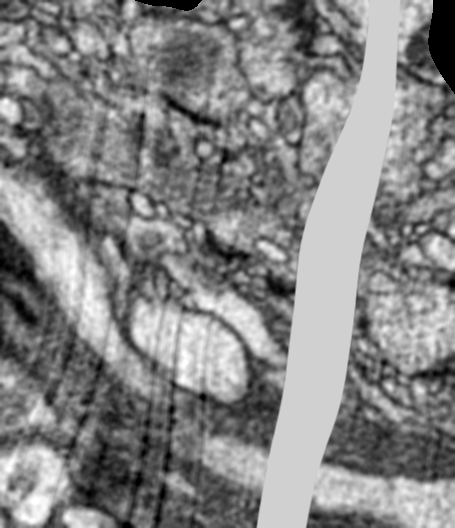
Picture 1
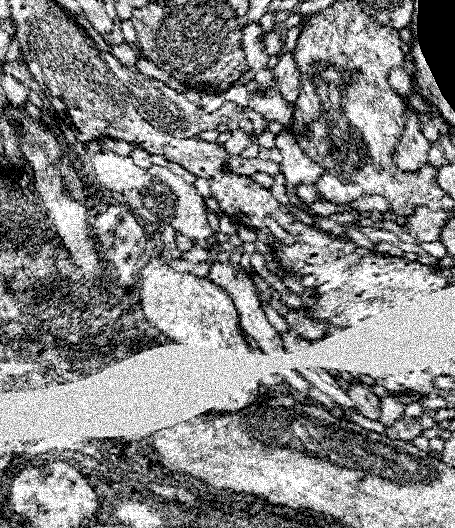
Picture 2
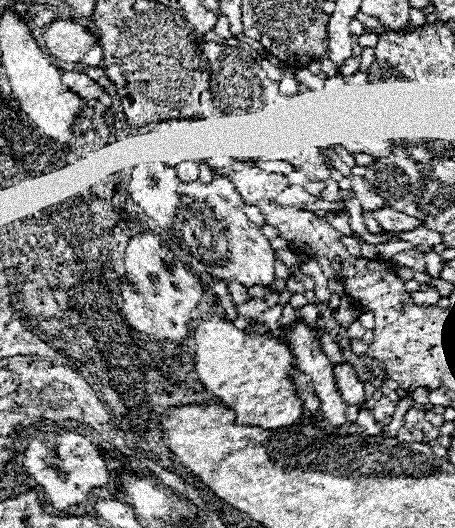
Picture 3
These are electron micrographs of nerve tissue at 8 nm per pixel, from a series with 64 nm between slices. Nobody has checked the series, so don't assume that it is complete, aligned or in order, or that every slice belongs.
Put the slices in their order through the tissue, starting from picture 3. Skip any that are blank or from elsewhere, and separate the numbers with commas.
3, 2, 1

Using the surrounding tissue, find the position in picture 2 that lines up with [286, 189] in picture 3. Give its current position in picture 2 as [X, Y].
[220, 160]

